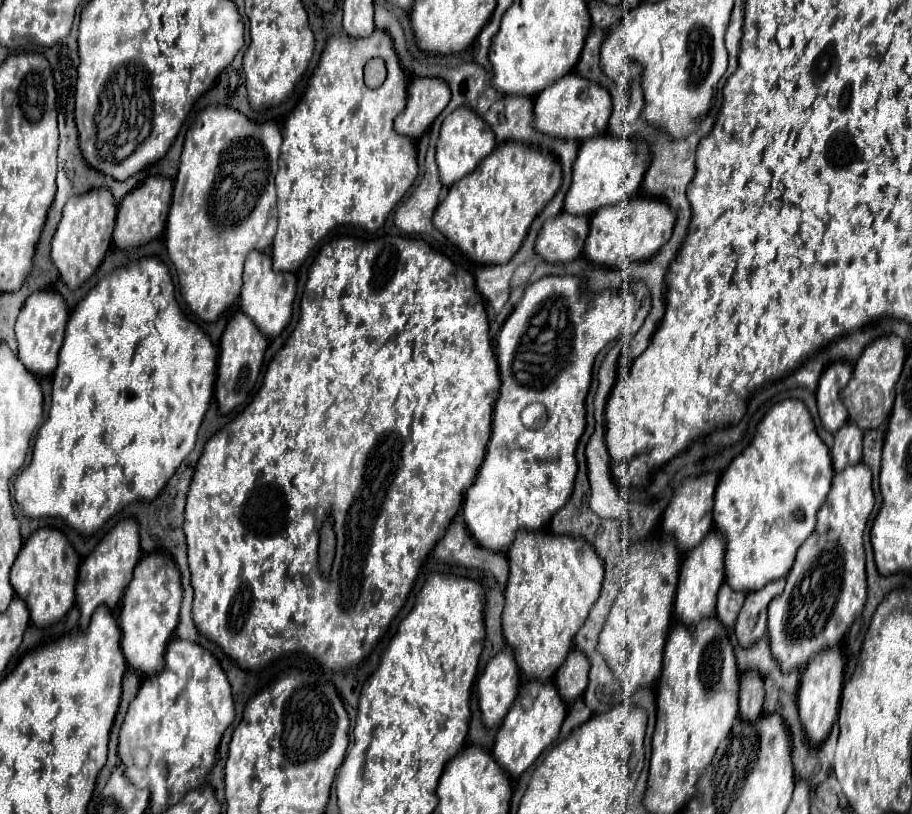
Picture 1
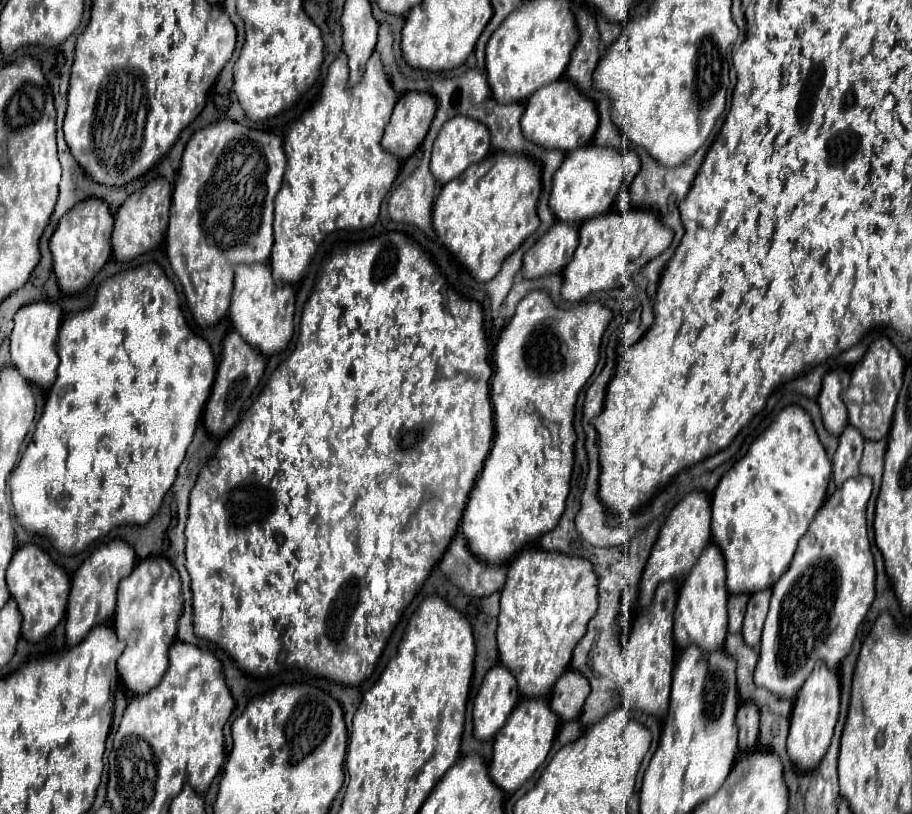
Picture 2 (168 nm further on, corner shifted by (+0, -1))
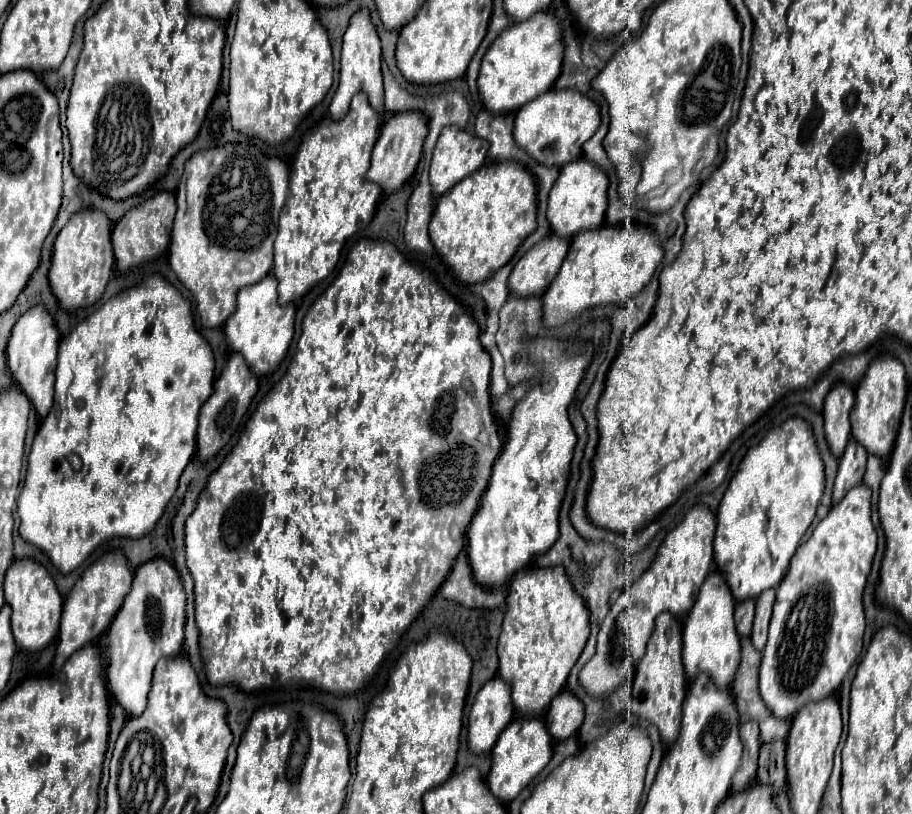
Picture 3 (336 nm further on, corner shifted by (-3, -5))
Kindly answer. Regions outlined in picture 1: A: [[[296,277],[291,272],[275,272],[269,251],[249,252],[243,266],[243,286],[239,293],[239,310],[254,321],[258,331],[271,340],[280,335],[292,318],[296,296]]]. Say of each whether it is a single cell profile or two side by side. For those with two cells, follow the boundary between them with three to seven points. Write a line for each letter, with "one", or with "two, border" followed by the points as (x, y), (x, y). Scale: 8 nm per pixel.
A: one

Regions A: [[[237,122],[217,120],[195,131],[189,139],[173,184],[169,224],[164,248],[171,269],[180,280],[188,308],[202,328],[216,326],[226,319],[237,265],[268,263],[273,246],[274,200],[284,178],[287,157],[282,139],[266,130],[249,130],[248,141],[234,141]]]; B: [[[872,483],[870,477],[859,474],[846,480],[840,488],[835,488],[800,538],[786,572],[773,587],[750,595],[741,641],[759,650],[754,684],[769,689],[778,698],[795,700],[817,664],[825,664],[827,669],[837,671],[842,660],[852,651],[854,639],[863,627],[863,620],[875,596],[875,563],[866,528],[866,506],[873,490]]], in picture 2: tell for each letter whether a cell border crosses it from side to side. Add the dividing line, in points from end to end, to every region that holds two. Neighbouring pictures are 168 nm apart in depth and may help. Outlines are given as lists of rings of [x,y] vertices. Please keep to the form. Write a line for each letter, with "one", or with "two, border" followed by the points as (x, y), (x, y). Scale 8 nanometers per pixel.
A: one
B: two, border (772, 587), (766, 618), (761, 630), (759, 648)

